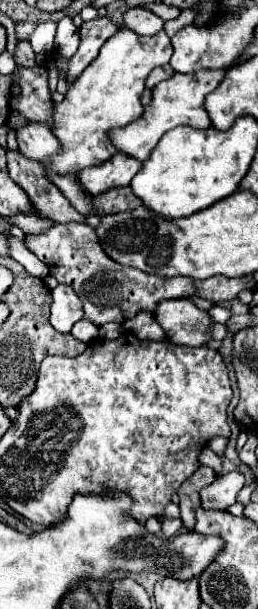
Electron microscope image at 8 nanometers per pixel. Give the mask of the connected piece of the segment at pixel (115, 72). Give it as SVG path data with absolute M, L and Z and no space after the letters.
M122 26L114 36L110 36L104 42L104 46L100 48L98 58L70 84L64 100L54 104L52 134L58 138L60 150L56 154L52 154L50 158L46 158L46 166L56 174L66 176L66 174L84 170L88 166L98 166L98 164L106 162L110 156L114 156L116 150L114 150L114 146L110 146L110 140L108 140L110 130L122 128L122 126L134 122L138 116L142 116L144 106L140 104L140 96L144 92L144 82L146 82L148 74L152 72L152 68L168 64L170 56L172 56L172 44L170 44L170 38L166 36L164 30L160 30L154 36L138 36L130 28Z

